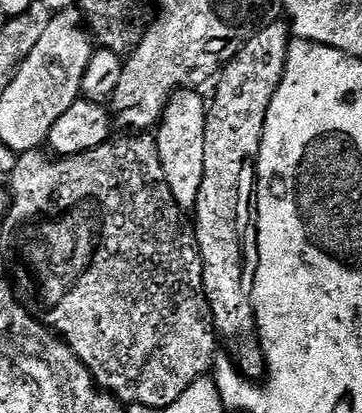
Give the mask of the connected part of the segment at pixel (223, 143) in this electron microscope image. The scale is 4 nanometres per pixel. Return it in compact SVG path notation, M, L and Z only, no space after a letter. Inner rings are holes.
M270 23L243 40L241 47L244 48L219 68L211 84L212 96L207 96L204 109L202 179L192 208L205 306L213 330L224 338L236 370L253 381L261 378L264 362L246 294L244 243L254 221L254 162L260 151L260 134L264 131L264 118L272 94L284 75L284 60L288 58L290 42L285 24L283 27L280 23Z

